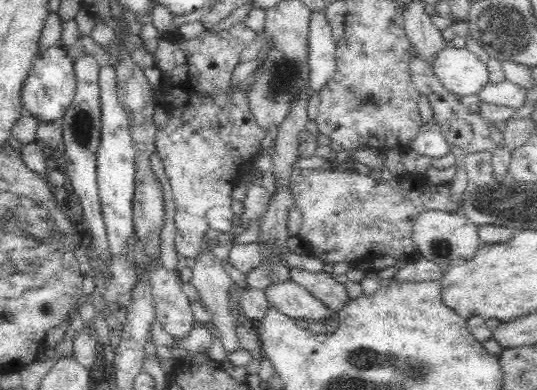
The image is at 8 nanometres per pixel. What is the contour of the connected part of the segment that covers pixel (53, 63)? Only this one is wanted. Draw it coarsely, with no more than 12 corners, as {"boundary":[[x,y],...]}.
{"boundary":[[57,42],[39,52],[21,90],[39,122],[66,112],[74,63]]}

